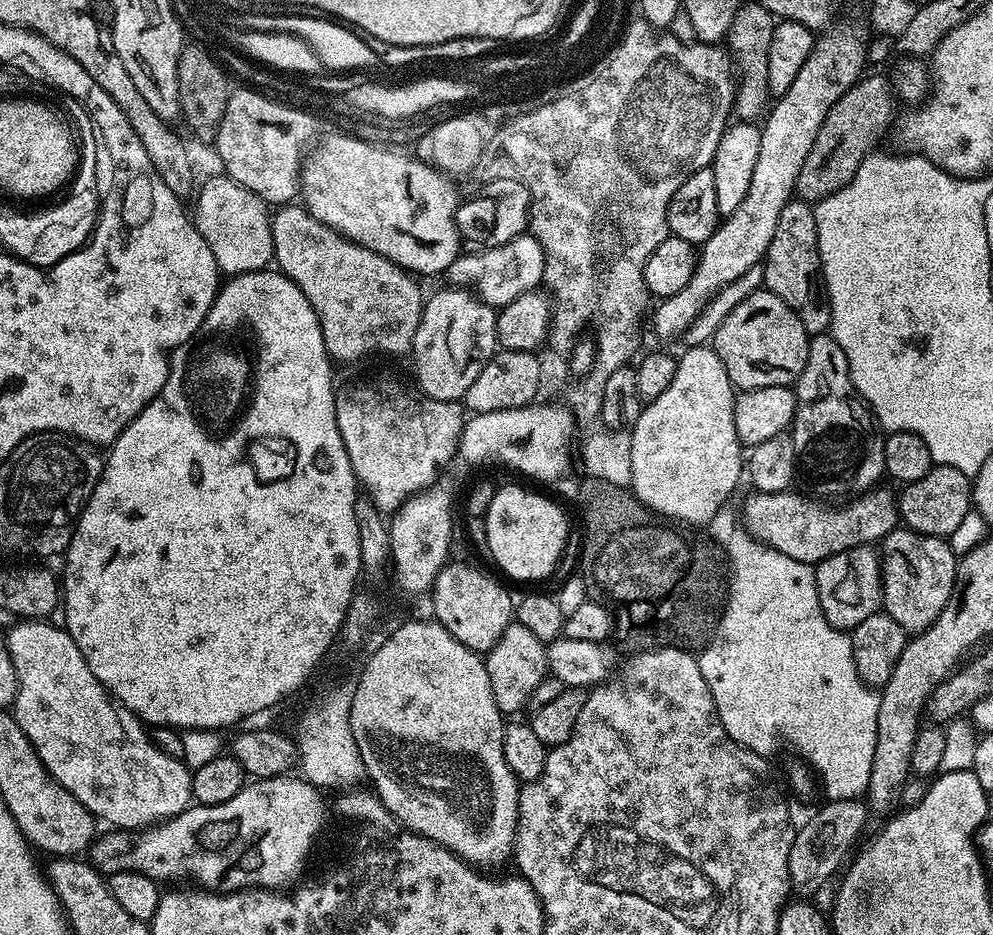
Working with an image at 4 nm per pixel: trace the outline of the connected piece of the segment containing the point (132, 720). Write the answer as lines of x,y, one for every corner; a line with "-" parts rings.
16,622
6,633
8,653
16,671
14,715
46,770
97,821
105,820
116,830
143,830
185,812
193,803
190,769
183,760
170,758
152,745
142,721
129,708
113,702
108,689
94,678
71,634
48,623
52,622

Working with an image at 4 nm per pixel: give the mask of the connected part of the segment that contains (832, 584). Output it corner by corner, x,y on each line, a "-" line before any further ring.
861,546
842,550
830,558
821,560
815,565
816,585
818,586
818,602
822,606
822,614
841,630
851,630
863,620
877,615
882,604
882,585
880,583
881,557
872,546

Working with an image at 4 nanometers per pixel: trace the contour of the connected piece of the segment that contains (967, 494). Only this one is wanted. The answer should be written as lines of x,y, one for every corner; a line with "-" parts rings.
935,465
926,474
926,478
918,478
918,482
903,485
902,491
898,496
898,507
903,527
927,536
952,538
963,526
968,512
970,516
973,511
972,480
962,474
962,470
954,470
954,466

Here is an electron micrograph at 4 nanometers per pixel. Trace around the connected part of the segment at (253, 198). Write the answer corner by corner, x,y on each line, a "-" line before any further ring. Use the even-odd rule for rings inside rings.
226,174
212,176
200,188
200,197
196,200
194,223
202,238
206,238
206,246
210,246
210,254
214,254
216,264
221,273
229,277
240,276
244,272
262,272
273,263
272,253
272,216
269,205
257,192
246,190
238,182
234,182

